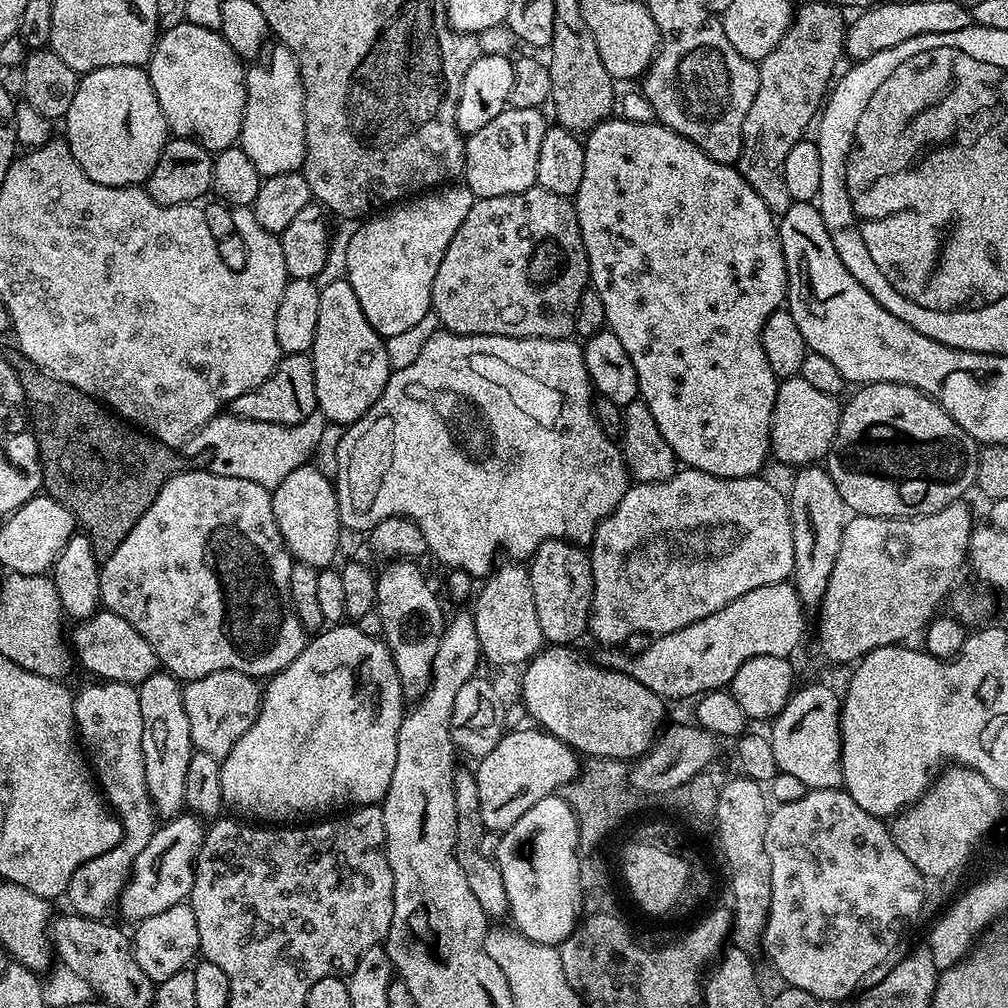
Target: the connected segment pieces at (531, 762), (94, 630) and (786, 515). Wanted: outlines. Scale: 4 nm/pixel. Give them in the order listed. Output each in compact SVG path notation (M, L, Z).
M531 727L520 728L517 732L505 731L498 746L494 746L490 754L479 757L477 764L480 765L475 765L478 803L482 805L482 822L489 832L502 834L514 826L514 822L534 806L534 802L542 802L542 798L559 793L582 772L576 761L576 749L539 727Z
M98 610L89 620L79 621L76 629L70 636L70 647L75 659L88 672L93 672L93 677L101 681L122 682L139 686L143 680L150 678L158 670L158 661L154 650L150 650L150 642L126 618L118 618L118 614L107 610Z
M681 467L669 480L662 482L654 482L653 484L637 484L633 483L629 487L628 492L622 498L622 502L618 502L618 506L611 514L602 520L596 527L596 533L590 545L590 555L592 557L592 581L594 582L594 594L592 595L592 615L588 617L588 627L590 636L596 640L601 640L604 646L620 646L627 636L636 636L639 632L649 632L649 637L655 638L665 636L674 630L682 630L682 626L690 626L690 622L698 622L702 618L710 618L710 614L714 614L718 610L722 610L722 606L730 606L730 602L734 602L734 598L742 598L742 594L746 594L750 590L758 590L758 586L770 586L771 584L783 584L789 579L794 570L794 530L790 522L790 506L788 505L788 496L780 493L774 485L768 480L763 480L763 475L757 474L747 476L746 478L718 478L714 474L706 474L697 468Z

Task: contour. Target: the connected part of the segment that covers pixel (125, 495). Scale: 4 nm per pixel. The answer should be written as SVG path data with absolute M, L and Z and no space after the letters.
M9 351L7 357L24 387L26 420L32 435L36 437L36 445L40 451L43 491L62 502L62 506L66 506L66 510L72 512L79 531L87 536L94 550L94 558L101 562L108 560L110 554L118 550L122 538L130 534L138 518L146 514L154 498L158 498L158 490L162 490L164 483L185 467L185 457L178 454L177 449L169 448L156 437L137 430L109 411L93 396L87 396L82 390L46 374L20 351Z

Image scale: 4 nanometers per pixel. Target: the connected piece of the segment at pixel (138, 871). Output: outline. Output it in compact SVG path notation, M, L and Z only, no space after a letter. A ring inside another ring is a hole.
M177 814L165 819L157 827L156 833L146 842L142 854L134 858L132 870L124 889L118 897L118 912L131 922L139 922L146 918L154 918L154 914L162 914L162 910L170 910L170 906L185 903L192 895L194 874L196 873L196 856L204 841L206 831L201 817L195 814Z

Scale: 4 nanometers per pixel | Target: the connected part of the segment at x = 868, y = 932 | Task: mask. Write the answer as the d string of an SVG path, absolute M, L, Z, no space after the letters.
M843 787L831 788L830 790L814 788L808 790L802 798L792 799L785 804L776 804L771 809L768 818L765 848L766 854L770 858L771 889L769 918L766 922L762 941L763 950L765 948L768 951L768 956L772 959L777 974L785 980L783 981L785 985L792 985L798 990L809 991L821 1002L844 999L847 1001L865 983L863 980L872 971L877 971L881 967L887 955L890 954L890 950L894 950L895 944L902 940L904 936L902 934L911 926L912 920L919 918L920 911L924 908L925 876L914 866L914 862L910 862L910 858L906 858L906 854L902 854L902 850L898 850L892 837L891 827L881 817L862 810L862 806L858 806L858 802L854 802L852 795Z

